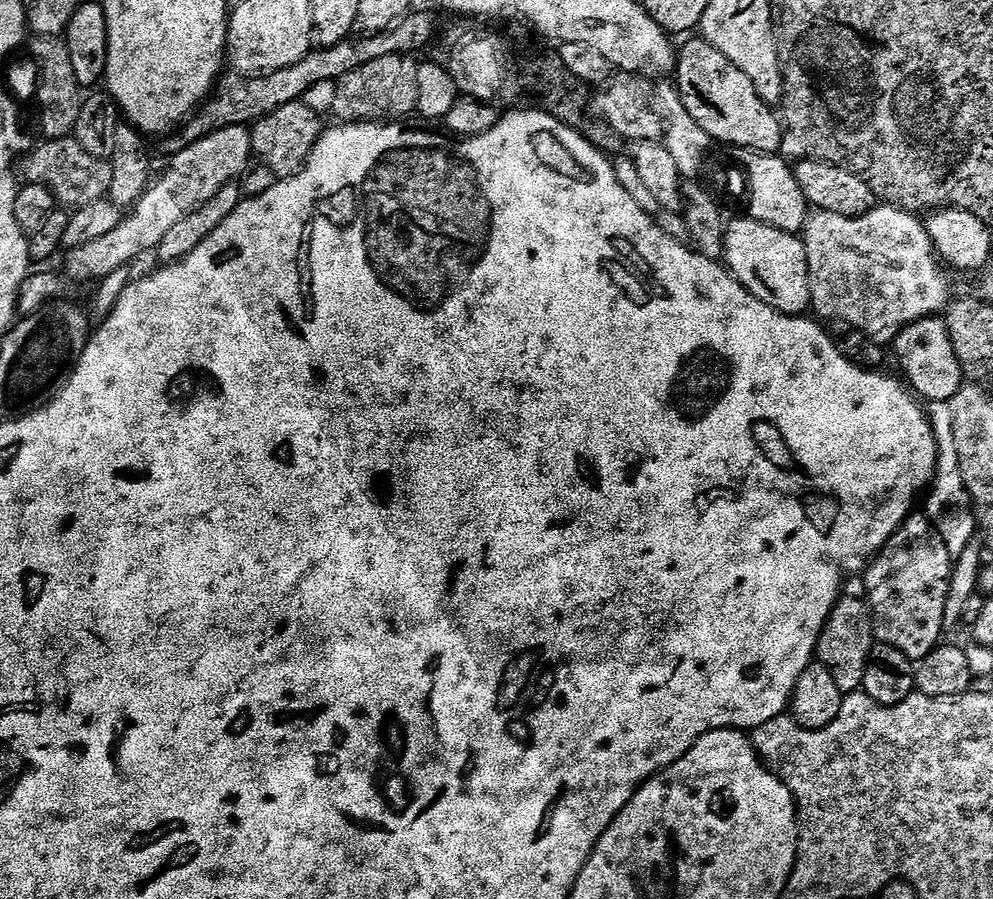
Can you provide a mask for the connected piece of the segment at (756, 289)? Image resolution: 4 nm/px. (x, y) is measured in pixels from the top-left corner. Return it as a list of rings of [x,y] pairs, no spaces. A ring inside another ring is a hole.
[[[729,219],[724,229],[723,263],[728,271],[754,298],[766,302],[775,312],[804,316],[812,306],[812,291],[803,239],[797,233],[778,230],[766,222],[743,219]]]

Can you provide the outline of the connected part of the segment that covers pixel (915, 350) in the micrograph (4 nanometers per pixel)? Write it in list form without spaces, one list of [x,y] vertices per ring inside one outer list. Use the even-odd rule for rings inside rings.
[[[939,315],[924,316],[907,324],[892,341],[890,348],[894,353],[894,364],[896,360],[897,366],[904,371],[903,379],[907,387],[921,401],[947,404],[956,397],[966,382],[958,354],[954,350],[954,342],[950,342],[950,330]]]

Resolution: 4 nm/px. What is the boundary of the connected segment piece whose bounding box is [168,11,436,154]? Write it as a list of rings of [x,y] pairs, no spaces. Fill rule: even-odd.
[[[415,12],[405,16],[399,24],[389,28],[387,32],[364,34],[359,37],[361,40],[349,38],[341,40],[338,44],[331,44],[328,48],[316,48],[308,52],[306,58],[285,68],[266,72],[262,76],[241,76],[240,73],[234,71],[221,75],[208,99],[183,125],[184,138],[176,135],[171,137],[173,140],[168,144],[169,153],[179,152],[185,144],[198,142],[203,136],[209,136],[217,128],[225,128],[231,124],[251,126],[263,116],[270,115],[274,110],[278,110],[290,102],[303,101],[304,93],[310,90],[310,86],[315,86],[318,82],[323,81],[341,80],[350,70],[354,70],[366,62],[374,62],[374,58],[416,54],[419,48],[424,48],[431,42],[432,35],[436,32],[436,24],[432,21],[430,13]]]

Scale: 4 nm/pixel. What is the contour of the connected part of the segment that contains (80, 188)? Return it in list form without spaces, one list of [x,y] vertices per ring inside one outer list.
[[[75,138],[45,139],[43,143],[36,149],[33,147],[23,157],[23,160],[25,159],[23,179],[27,183],[45,184],[56,195],[57,201],[68,210],[77,210],[90,203],[98,202],[111,193],[112,165],[109,161],[94,158],[94,154],[82,150],[82,146],[78,146]]]

